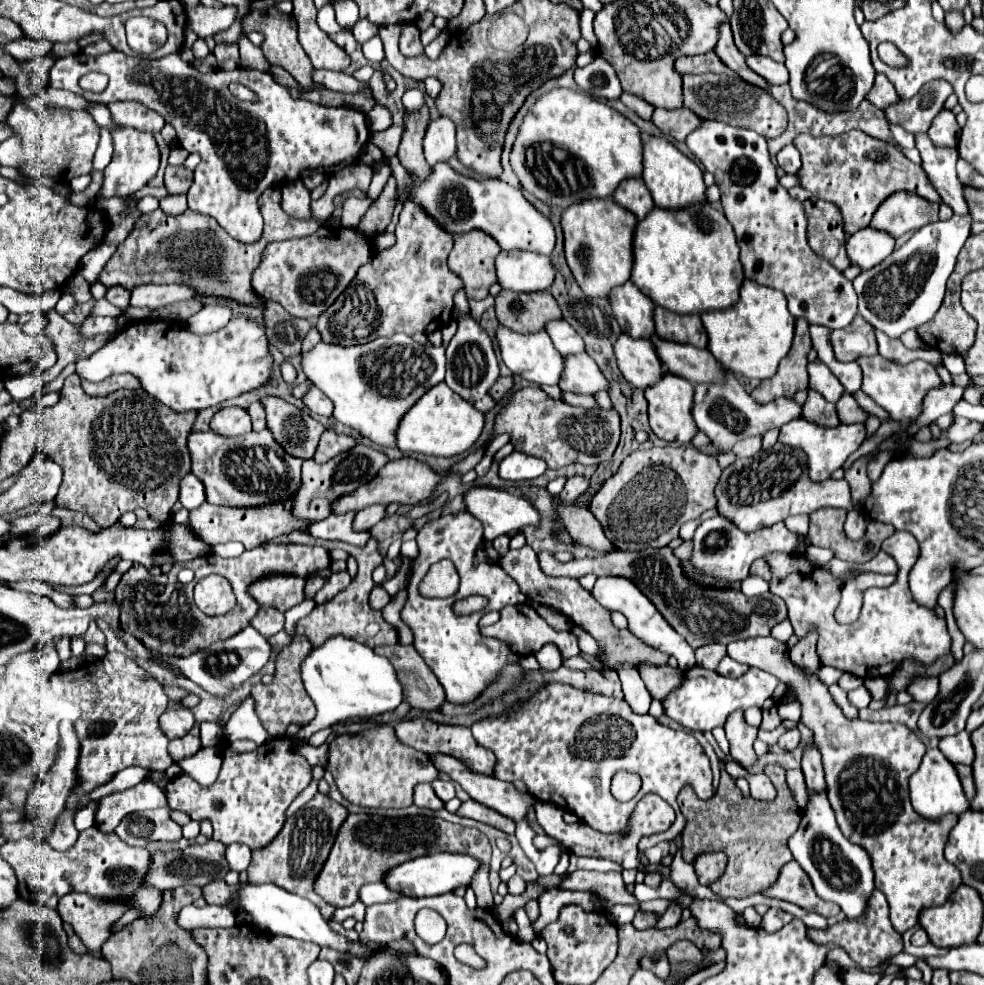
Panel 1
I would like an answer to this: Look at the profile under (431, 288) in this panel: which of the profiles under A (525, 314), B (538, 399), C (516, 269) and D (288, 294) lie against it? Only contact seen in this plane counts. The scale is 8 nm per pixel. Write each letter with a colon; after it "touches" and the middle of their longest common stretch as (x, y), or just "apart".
A: apart
B: apart
C: apart
D: touches (347, 286)

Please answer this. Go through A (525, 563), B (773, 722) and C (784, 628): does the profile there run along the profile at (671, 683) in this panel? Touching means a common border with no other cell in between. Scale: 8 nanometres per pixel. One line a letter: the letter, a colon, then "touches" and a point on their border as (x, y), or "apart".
A: touches (652, 665)
B: apart
C: apart

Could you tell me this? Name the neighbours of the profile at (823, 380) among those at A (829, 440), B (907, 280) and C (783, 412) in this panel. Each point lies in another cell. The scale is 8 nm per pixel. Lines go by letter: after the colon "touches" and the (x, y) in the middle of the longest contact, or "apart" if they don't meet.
A: apart
B: apart
C: apart

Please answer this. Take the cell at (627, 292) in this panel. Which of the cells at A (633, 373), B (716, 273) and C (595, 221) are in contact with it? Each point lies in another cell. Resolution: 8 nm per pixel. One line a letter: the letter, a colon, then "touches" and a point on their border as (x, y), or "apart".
A: touches (634, 338)
B: touches (643, 293)
C: touches (616, 287)

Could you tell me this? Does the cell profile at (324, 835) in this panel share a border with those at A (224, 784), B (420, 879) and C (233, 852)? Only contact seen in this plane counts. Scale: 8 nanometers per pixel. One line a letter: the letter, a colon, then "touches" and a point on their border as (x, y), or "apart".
A: touches (272, 839)
B: apart
C: touches (250, 860)

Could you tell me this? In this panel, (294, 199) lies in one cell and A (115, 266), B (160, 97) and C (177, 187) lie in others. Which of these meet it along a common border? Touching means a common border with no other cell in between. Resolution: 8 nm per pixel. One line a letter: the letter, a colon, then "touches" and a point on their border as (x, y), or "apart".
A: touches (291, 215)
B: touches (291, 181)
C: apart

